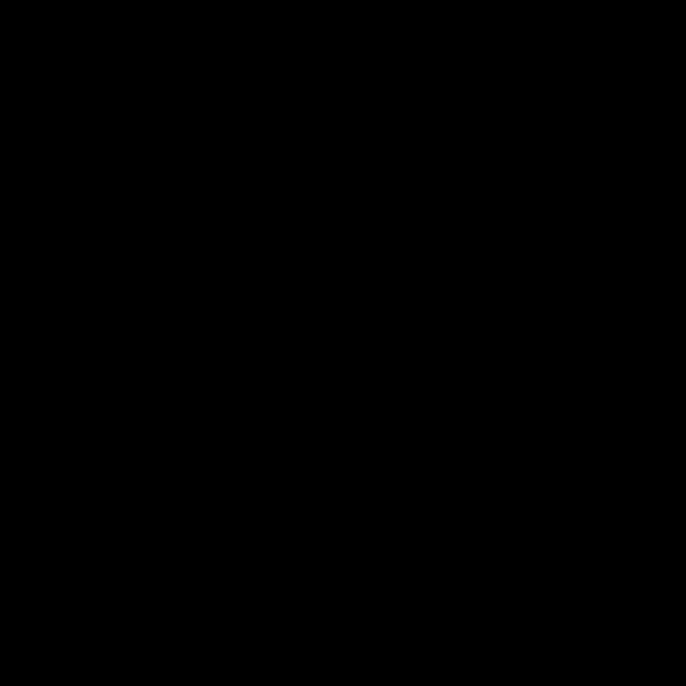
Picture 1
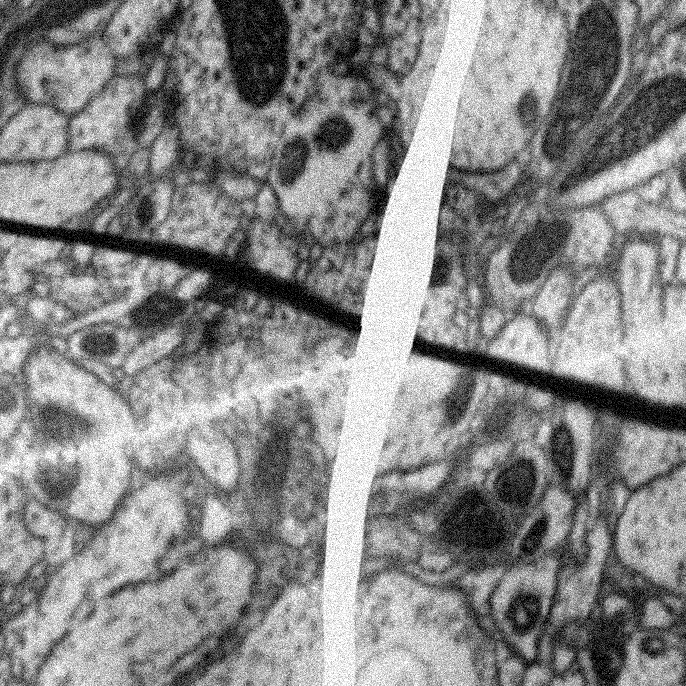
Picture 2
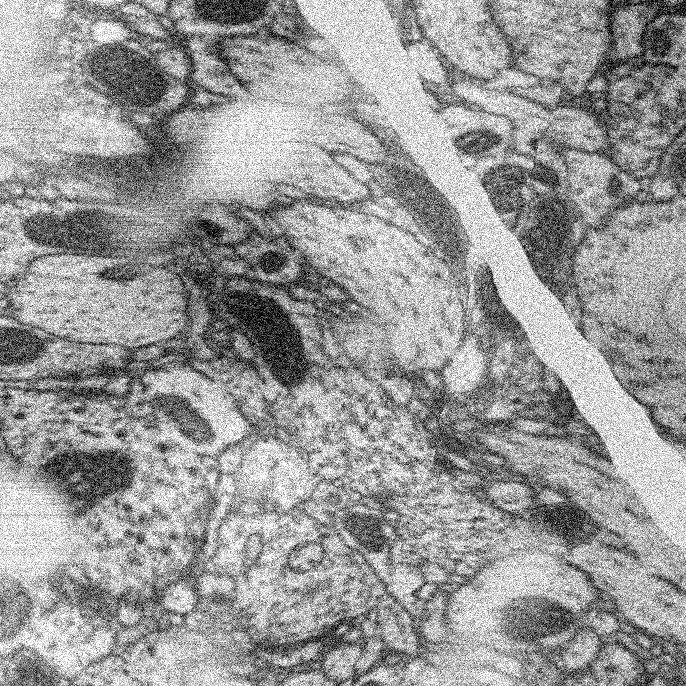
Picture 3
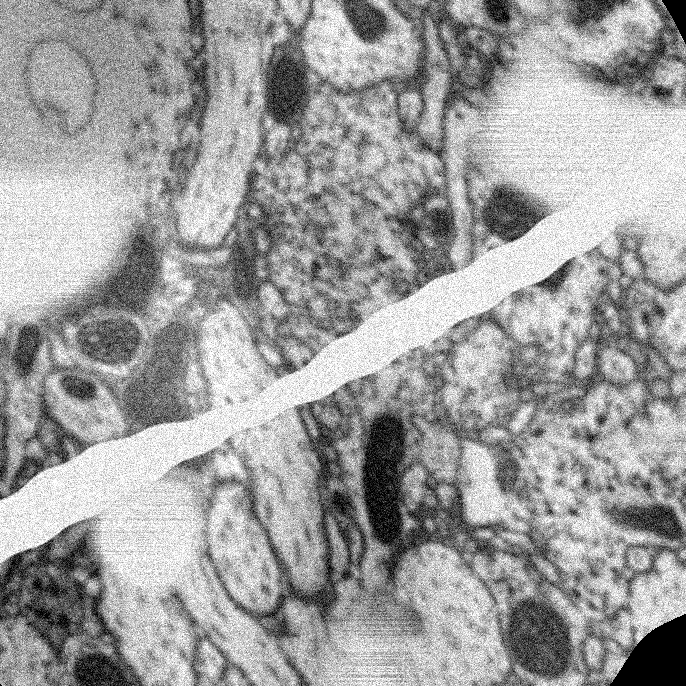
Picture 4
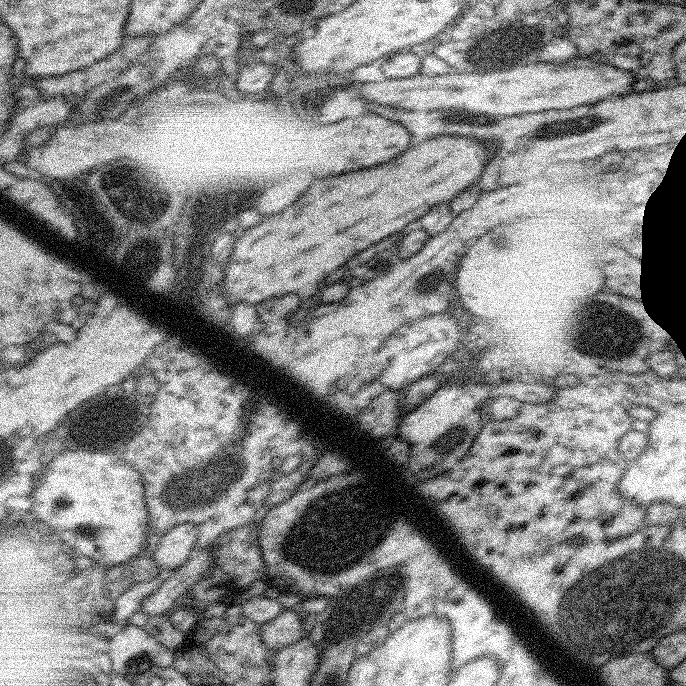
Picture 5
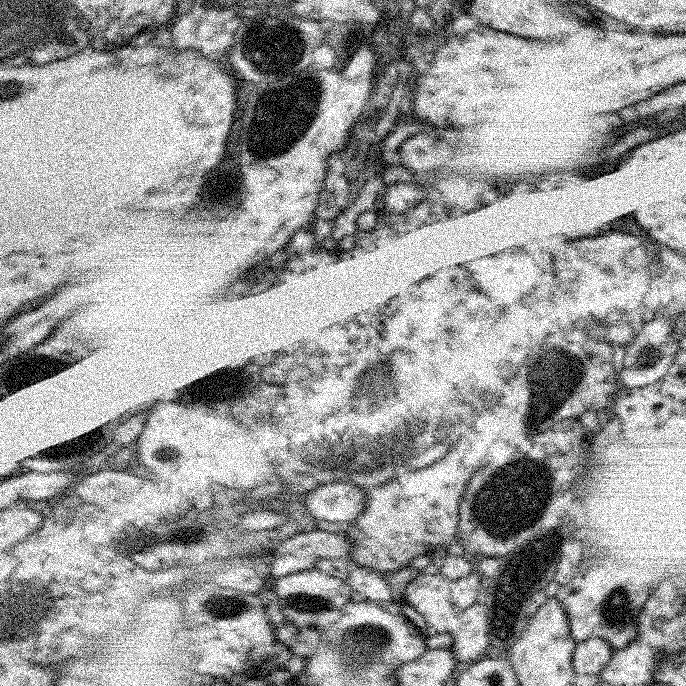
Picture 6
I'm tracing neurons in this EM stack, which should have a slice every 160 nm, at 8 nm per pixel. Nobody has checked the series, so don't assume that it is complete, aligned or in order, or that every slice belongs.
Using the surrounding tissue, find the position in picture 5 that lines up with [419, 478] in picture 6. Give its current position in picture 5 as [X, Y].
[234, 529]

